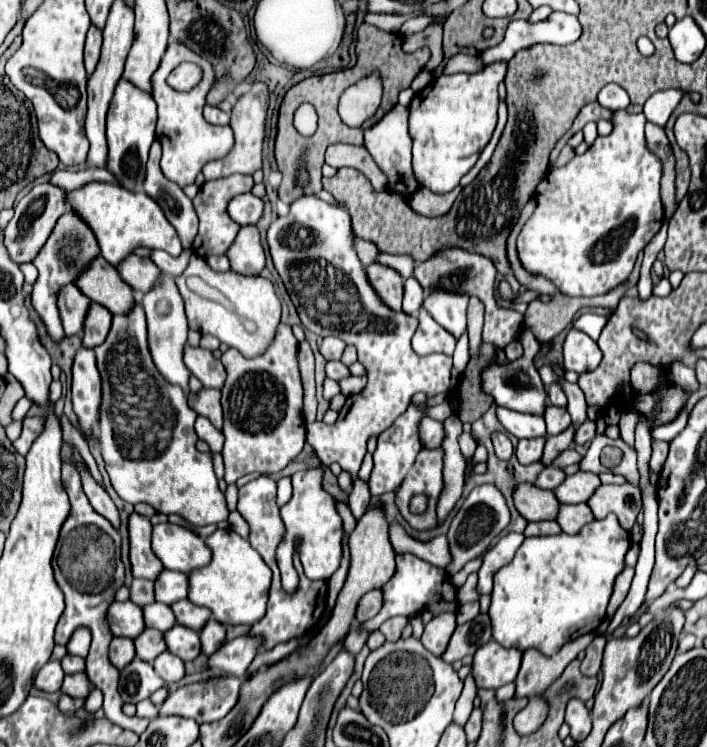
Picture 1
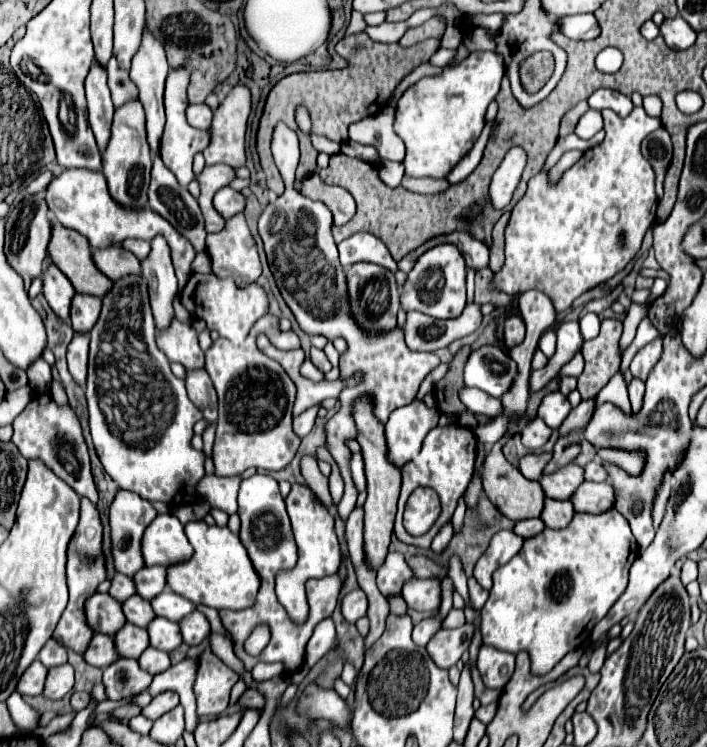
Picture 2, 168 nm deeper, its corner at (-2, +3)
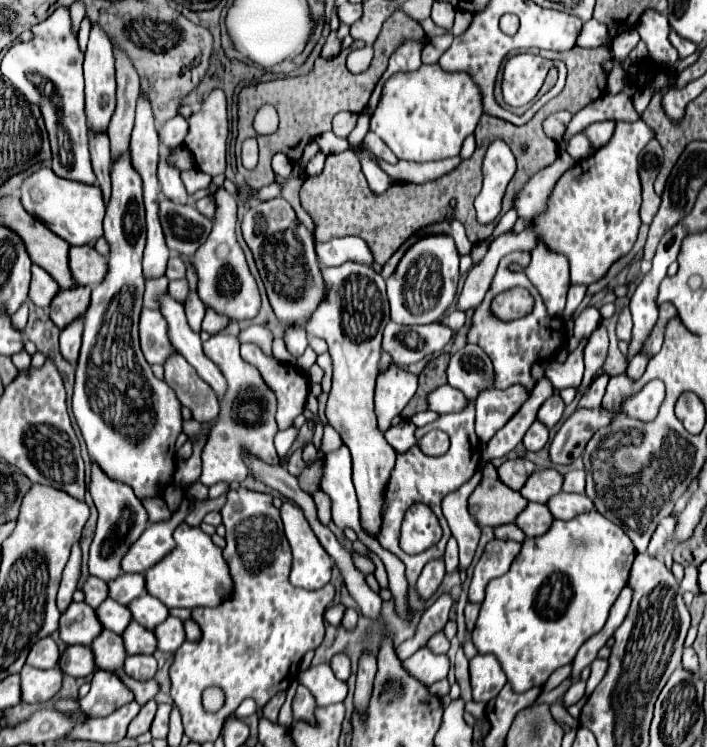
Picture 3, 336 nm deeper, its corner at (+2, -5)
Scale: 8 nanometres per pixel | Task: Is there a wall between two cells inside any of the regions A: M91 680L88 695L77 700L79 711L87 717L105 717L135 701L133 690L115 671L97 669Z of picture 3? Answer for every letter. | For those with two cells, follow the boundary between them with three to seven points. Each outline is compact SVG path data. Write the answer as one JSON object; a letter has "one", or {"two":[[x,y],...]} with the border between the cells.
{"A":"one"}

